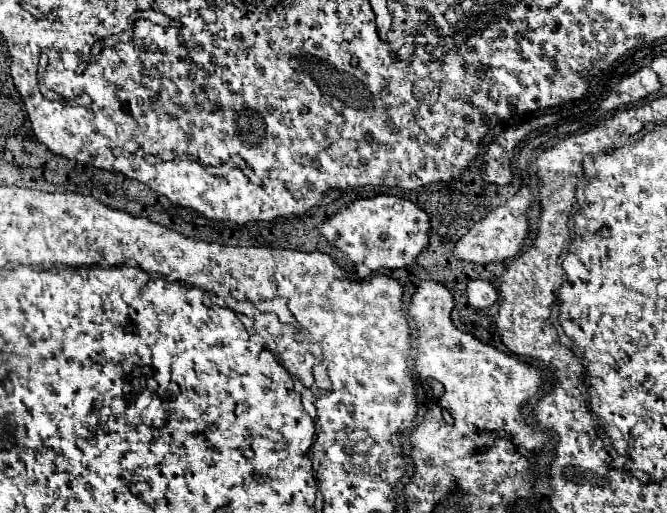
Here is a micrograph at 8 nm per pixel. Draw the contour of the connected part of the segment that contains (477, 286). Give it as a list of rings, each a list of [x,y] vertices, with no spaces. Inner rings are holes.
[[[469,280],[467,282],[467,300],[473,308],[489,308],[499,300],[499,290],[487,280]]]

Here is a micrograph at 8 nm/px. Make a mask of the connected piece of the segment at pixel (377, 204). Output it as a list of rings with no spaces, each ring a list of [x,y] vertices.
[[[377,196],[365,198],[349,204],[333,218],[319,226],[321,234],[345,256],[349,256],[357,268],[359,278],[367,278],[371,272],[383,268],[403,268],[413,266],[417,256],[429,246],[429,216],[417,208],[413,202],[397,196]]]

